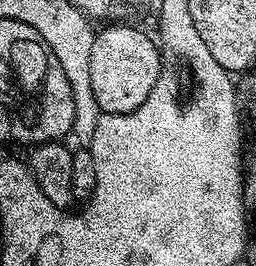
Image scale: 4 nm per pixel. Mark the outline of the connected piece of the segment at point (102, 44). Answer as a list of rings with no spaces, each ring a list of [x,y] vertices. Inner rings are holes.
[[[112,22],[95,33],[93,49],[90,52],[90,83],[93,98],[100,107],[101,113],[110,116],[121,116],[138,110],[150,90],[158,82],[162,71],[162,55],[157,41],[147,36],[140,28],[131,28],[125,22]]]

